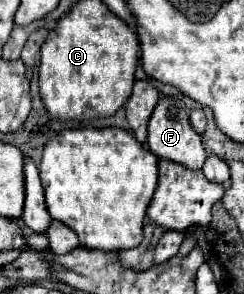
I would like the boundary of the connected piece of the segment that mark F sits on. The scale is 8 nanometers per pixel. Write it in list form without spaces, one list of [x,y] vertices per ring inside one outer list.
[[[180,95],[174,97],[162,97],[160,103],[156,105],[150,123],[148,123],[148,147],[150,151],[160,157],[160,159],[170,159],[176,161],[180,165],[184,165],[186,169],[198,171],[204,165],[206,159],[206,151],[202,147],[202,137],[198,133],[194,133],[190,121],[188,121],[188,107],[192,105],[192,101],[184,101]]]

